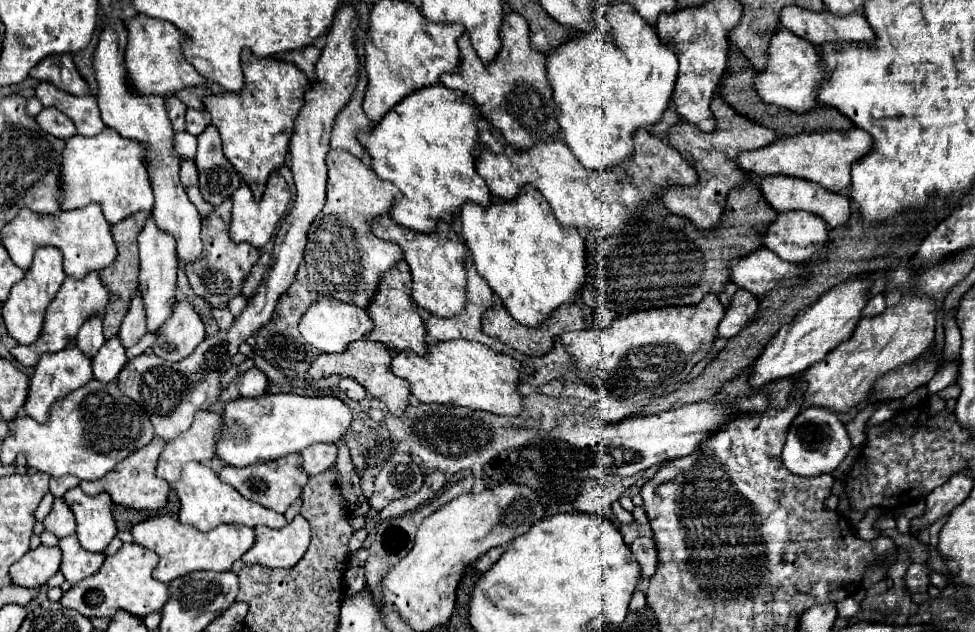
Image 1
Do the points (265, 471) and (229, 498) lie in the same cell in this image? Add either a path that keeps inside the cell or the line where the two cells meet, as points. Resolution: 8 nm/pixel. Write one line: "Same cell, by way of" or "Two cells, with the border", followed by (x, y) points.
Two cells, with the border (218, 475), (218, 478), (224, 484), (233, 486), (248, 500), (257, 502), (264, 506), (264, 508), (284, 515)

